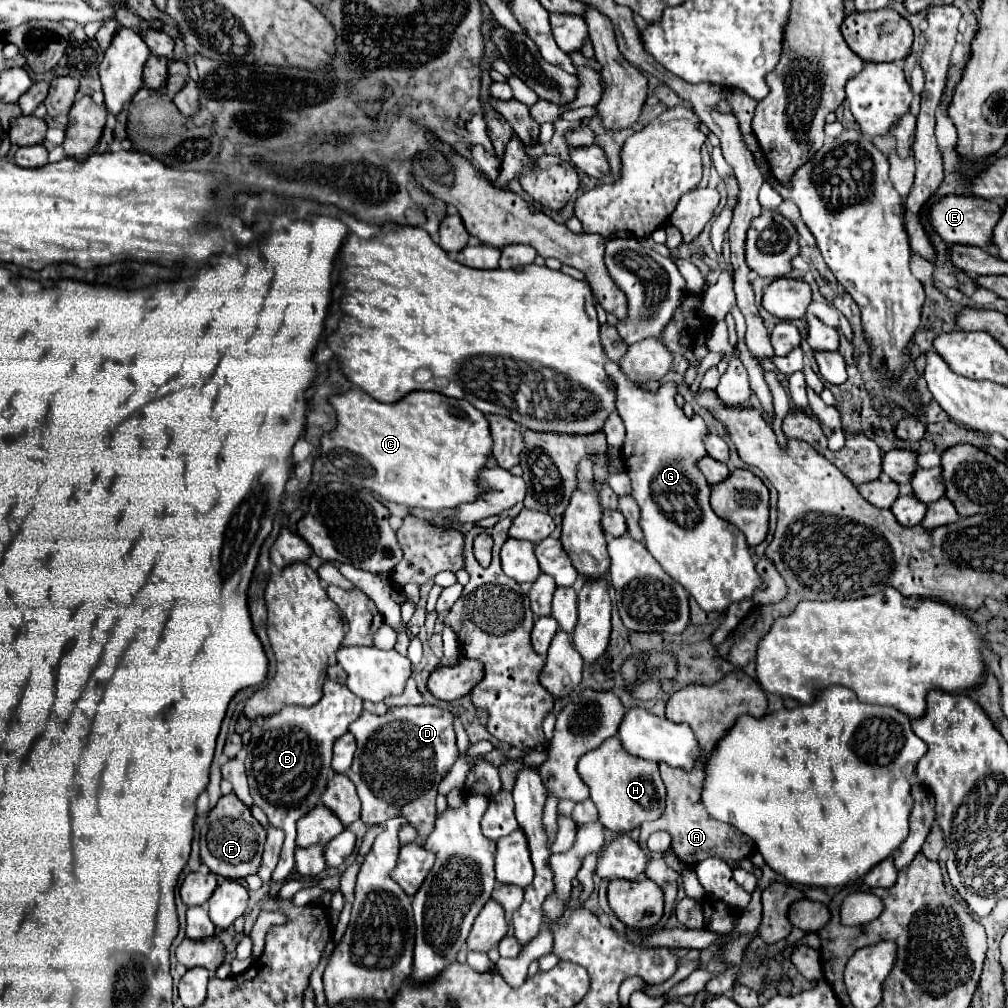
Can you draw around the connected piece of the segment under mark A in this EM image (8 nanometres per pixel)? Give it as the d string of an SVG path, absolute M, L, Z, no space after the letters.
M659 763L661 779L667 787L667 805L657 821L645 821L641 823L641 835L639 835L639 845L647 841L647 837L655 831L667 831L673 837L673 851L679 861L683 863L697 863L707 857L719 857L727 861L731 867L737 867L737 863L745 857L751 855L753 851L753 841L737 831L735 827L729 827L729 823L721 823L705 811L701 803L701 783L703 783L703 771L701 767L695 767L693 771L683 771L683 769L673 769L667 763Z

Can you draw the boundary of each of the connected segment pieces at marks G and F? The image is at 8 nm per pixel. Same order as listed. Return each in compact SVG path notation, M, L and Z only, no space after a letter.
M611 359L605 361L605 371L617 383L617 411L625 423L627 439L621 449L625 469L629 469L633 497L641 509L641 531L645 539L647 551L655 557L655 561L663 567L663 571L673 577L677 583L685 587L685 591L705 609L705 611L725 611L731 603L751 597L753 591L761 585L761 577L755 571L755 563L751 561L749 547L745 535L737 531L731 523L719 519L709 505L709 485L705 477L695 467L699 455L707 455L701 437L707 433L707 427L701 417L687 419L683 409L675 405L675 383L663 383L657 393L649 393L637 385L633 385L619 369L619 365Z
M235 793L223 795L213 811L207 815L207 847L211 857L205 859L205 865L211 873L221 875L225 879L243 879L247 875L257 873L261 863L265 843L265 829L253 819L247 805L243 805Z

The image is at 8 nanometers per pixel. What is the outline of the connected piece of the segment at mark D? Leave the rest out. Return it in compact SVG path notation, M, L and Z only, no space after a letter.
M431 705L397 707L389 709L381 717L369 711L361 711L361 715L349 725L349 733L353 733L357 739L357 751L347 775L353 779L361 799L361 821L365 825L379 825L391 817L405 817L407 823L417 829L419 841L425 841L435 827L437 787L459 757L453 733L453 713Z

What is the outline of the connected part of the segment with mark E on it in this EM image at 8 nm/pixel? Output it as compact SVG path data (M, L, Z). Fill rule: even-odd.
M945 195L929 209L929 223L939 233L939 237L947 243L961 243L961 245L975 245L985 251L991 251L991 233L1001 217L1001 205L981 197L965 197L965 195Z

